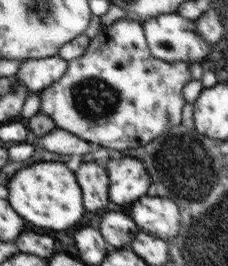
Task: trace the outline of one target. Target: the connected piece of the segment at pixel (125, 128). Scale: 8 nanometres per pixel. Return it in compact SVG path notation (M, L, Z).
M122 18L104 26L92 38L85 52L68 62L64 75L40 94L40 112L54 120L56 128L65 129L84 141L109 149L134 149L150 143L165 131L181 124L186 101L182 89L192 81L190 66L185 61L167 62L156 59L149 50L140 22Z

